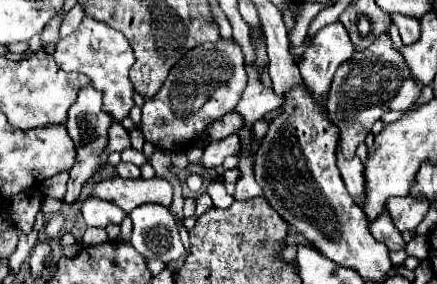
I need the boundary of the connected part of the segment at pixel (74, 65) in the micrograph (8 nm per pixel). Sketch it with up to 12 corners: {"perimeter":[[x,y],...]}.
{"perimeter":[[84,18],[56,44],[64,72],[86,74],[120,122],[134,106],[130,42]]}

